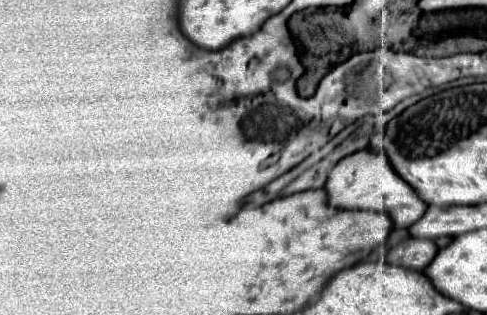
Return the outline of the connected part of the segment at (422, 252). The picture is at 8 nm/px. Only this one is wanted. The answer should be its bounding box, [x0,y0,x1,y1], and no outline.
[388,238,438,270]

